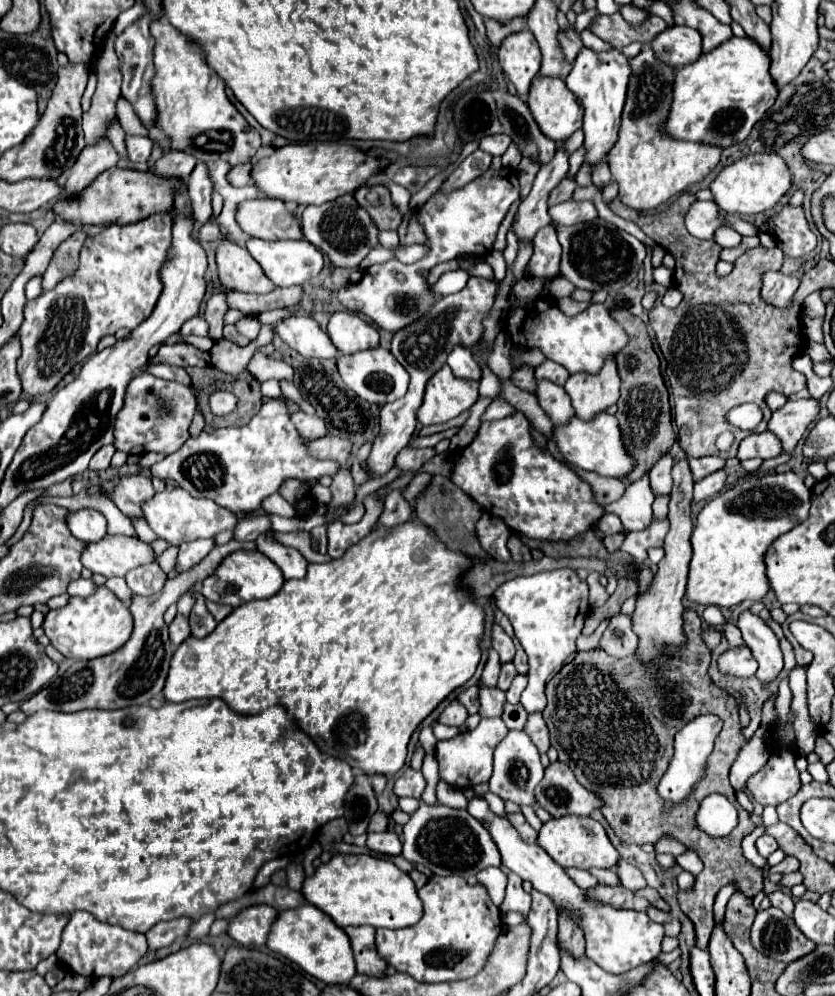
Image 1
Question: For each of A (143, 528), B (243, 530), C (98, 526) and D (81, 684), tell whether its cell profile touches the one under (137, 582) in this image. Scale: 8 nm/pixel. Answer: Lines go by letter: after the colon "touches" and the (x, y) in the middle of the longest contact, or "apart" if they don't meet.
A: apart
B: apart
C: apart
D: touches (153, 593)

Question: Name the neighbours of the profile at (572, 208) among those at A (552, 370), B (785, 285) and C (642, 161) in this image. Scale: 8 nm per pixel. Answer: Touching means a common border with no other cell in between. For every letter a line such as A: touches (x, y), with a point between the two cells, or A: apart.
A: apart
B: apart
C: apart

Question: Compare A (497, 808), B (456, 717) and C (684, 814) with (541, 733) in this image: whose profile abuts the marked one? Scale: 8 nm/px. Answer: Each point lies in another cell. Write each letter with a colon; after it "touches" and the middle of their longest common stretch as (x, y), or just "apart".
A: apart
B: apart
C: touches (547, 728)

